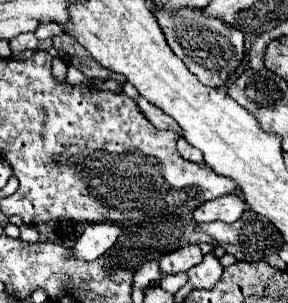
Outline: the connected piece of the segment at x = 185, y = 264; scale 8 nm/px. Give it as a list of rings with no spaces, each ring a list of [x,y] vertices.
[[[185,245],[181,249],[175,249],[167,255],[163,255],[159,259],[159,267],[163,273],[167,275],[175,275],[181,271],[189,271],[191,267],[199,265],[199,261],[203,259],[203,253],[199,249],[199,245]]]

